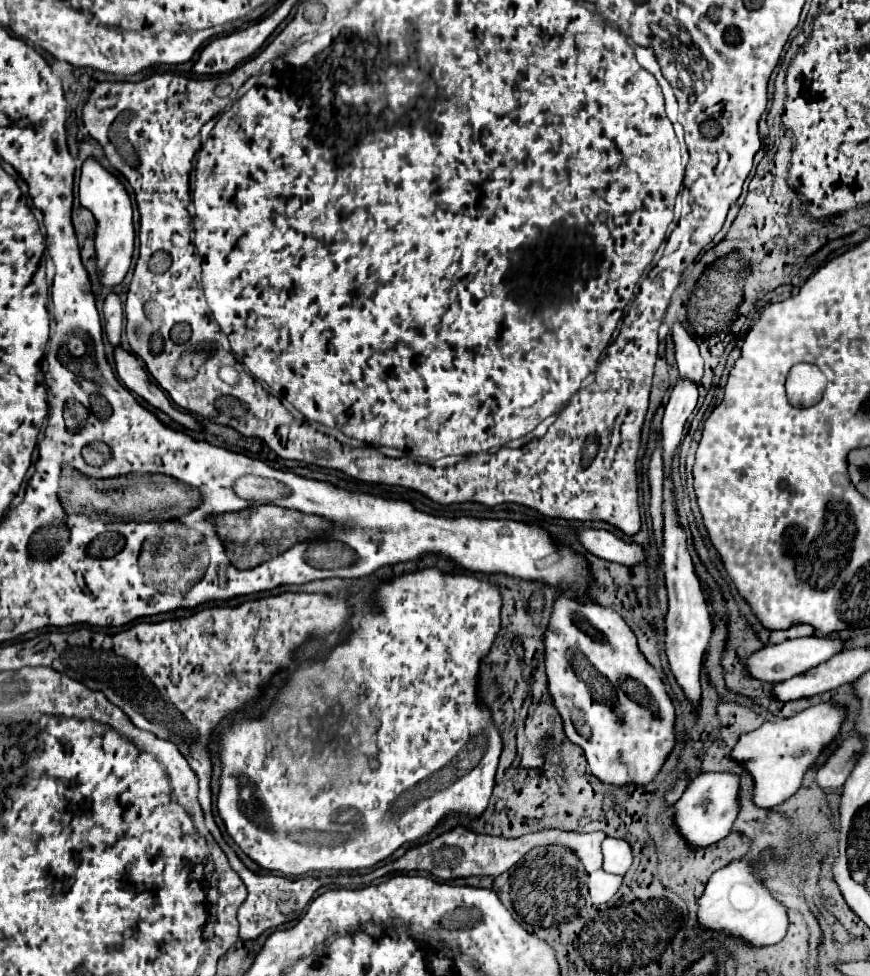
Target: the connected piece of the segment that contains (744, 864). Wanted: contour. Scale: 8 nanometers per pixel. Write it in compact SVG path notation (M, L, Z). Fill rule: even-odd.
M738 859L738 861L732 861L730 865L726 865L724 869L716 871L716 873L710 877L710 881L708 881L708 885L706 885L706 889L704 889L704 893L702 893L702 897L698 899L698 931L694 933L696 937L700 935L702 929L706 929L706 931L722 931L726 937L734 937L736 941L746 943L746 945L750 945L750 947L766 947L766 945L774 945L774 943L778 943L778 941L784 939L786 929L788 929L786 909L784 909L784 905L778 903L778 901L770 895L770 891L754 877L754 871L756 871L756 869L752 867L752 863L748 863L746 859Z

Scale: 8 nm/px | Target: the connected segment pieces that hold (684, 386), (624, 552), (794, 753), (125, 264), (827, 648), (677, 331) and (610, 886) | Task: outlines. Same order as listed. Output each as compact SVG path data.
M678 377L670 401L666 405L666 413L662 419L662 447L664 447L664 463L666 467L670 467L674 451L678 447L678 443L684 437L684 425L690 417L690 413L694 411L698 401L698 387L692 379L686 377Z
M582 527L578 531L578 539L580 539L582 547L594 557L600 557L606 561L616 561L616 563L622 563L628 567L644 561L644 549L640 545L628 543L606 529L596 531L596 529Z
M820 703L788 719L764 721L758 729L740 735L738 743L730 751L730 757L752 775L754 805L758 809L772 809L792 797L798 791L808 767L822 753L824 745L828 745L838 735L842 721L844 709L840 705Z
M86 159L86 163L82 165L82 177L80 177L80 203L96 219L94 247L96 247L98 281L104 287L116 287L118 283L122 283L124 275L128 273L132 251L134 251L134 225L132 225L130 197L118 177L108 173L96 159Z
M802 637L802 639L792 639L792 641L784 641L778 645L764 645L762 649L758 649L756 653L752 653L746 659L746 673L758 681L768 681L768 683L778 683L778 681L786 681L794 675L800 675L820 663L824 663L824 659L830 659L832 655L836 655L838 651L842 651L842 643L840 639L830 639L830 637Z
M674 323L672 339L680 375L692 375L692 379L696 379L698 383L702 379L702 357L694 335L690 335L690 331L682 323Z
M594 871L586 877L586 887L594 905L608 903L622 885L620 875L608 875L606 871Z

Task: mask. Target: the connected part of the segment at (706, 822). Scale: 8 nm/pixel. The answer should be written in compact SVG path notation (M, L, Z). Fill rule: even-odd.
M702 773L692 779L682 799L672 809L672 821L690 851L706 849L730 833L738 815L738 777L732 773Z

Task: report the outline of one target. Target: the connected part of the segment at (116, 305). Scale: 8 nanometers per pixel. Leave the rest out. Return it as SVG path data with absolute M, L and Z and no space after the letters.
M110 293L104 301L104 321L106 321L106 335L108 341L118 347L120 345L120 335L122 335L122 321L124 321L124 313L122 313L122 303L120 297L116 293Z

